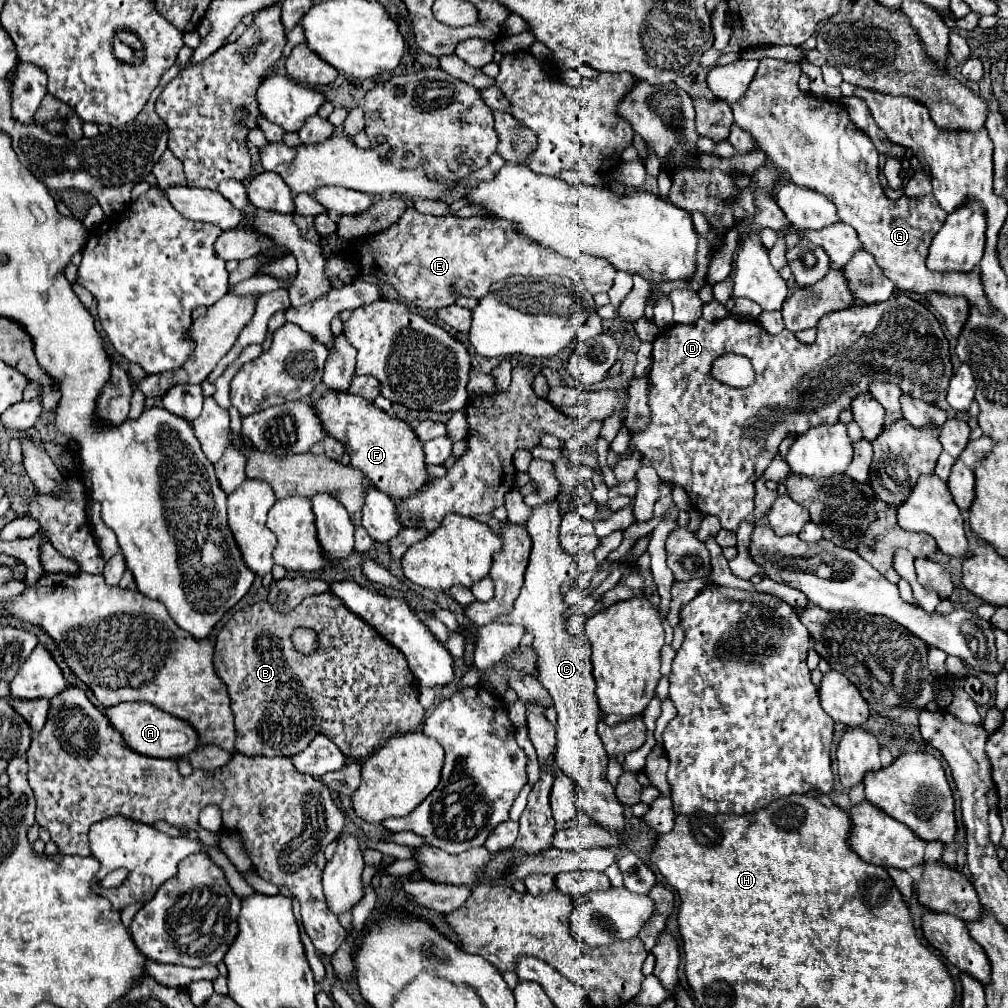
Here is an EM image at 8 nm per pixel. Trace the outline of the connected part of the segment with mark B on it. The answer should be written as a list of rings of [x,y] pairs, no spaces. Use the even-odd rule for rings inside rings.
[[[326,591],[320,595],[310,595],[306,597],[300,607],[294,607],[290,613],[278,613],[270,607],[268,601],[260,601],[248,609],[242,609],[238,613],[232,615],[232,619],[228,619],[224,623],[224,627],[220,629],[218,637],[216,637],[216,647],[214,647],[214,669],[218,673],[218,677],[226,683],[228,687],[228,695],[230,695],[230,707],[234,713],[234,725],[236,725],[236,751],[240,751],[242,755],[254,757],[254,755],[264,755],[264,757],[292,757],[296,753],[300,753],[302,749],[308,747],[308,743],[316,737],[316,735],[326,735],[332,743],[336,743],[336,747],[340,747],[340,751],[344,751],[348,757],[352,759],[360,759],[370,755],[372,751],[376,751],[382,743],[386,743],[390,737],[396,735],[404,735],[408,731],[416,731],[416,727],[424,721],[424,707],[418,703],[418,681],[414,679],[412,671],[408,669],[408,663],[404,659],[404,655],[392,647],[386,639],[382,639],[366,621],[362,621],[358,615],[354,615],[350,609],[346,609],[346,605],[342,603],[342,599],[338,599],[338,595]],[[296,627],[306,627],[312,629],[318,637],[318,647],[314,653],[310,655],[302,655],[294,649],[292,643],[292,633]]]

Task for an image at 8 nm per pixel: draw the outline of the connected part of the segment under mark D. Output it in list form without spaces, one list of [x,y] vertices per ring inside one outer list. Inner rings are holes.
[[[906,295],[890,297],[886,303],[852,305],[842,311],[826,313],[818,321],[816,341],[810,345],[800,343],[794,333],[786,329],[778,335],[770,335],[754,321],[738,321],[734,317],[720,321],[698,319],[690,325],[672,325],[654,339],[652,361],[652,389],[648,395],[652,411],[650,423],[632,433],[622,457],[636,449],[642,455],[642,463],[654,467],[662,481],[680,485],[686,493],[690,489],[690,501],[696,509],[702,515],[718,517],[722,529],[732,533],[736,533],[740,521],[752,515],[754,483],[764,475],[786,435],[800,435],[820,423],[836,423],[840,411],[846,409],[858,393],[868,393],[868,383],[874,379],[894,383],[904,393],[932,403],[946,391],[952,375],[950,353],[940,323],[922,303]],[[726,353],[740,353],[750,359],[756,373],[750,387],[734,389],[712,377],[710,369],[714,359]]]

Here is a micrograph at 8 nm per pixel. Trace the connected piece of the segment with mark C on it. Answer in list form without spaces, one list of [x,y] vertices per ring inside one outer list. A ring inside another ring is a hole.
[[[554,501],[542,507],[534,507],[526,529],[532,537],[532,555],[528,569],[524,573],[524,585],[510,613],[500,617],[500,623],[522,625],[534,635],[534,649],[538,653],[538,681],[548,689],[554,699],[554,709],[558,713],[556,723],[556,765],[574,779],[576,809],[580,815],[596,821],[596,825],[614,831],[614,835],[624,833],[622,803],[614,795],[614,787],[606,781],[608,755],[596,733],[598,725],[598,701],[596,683],[592,677],[590,647],[588,643],[570,637],[566,631],[568,619],[562,615],[566,611],[566,601],[562,589],[576,579],[576,565],[572,557],[560,549],[558,527],[560,513]]]

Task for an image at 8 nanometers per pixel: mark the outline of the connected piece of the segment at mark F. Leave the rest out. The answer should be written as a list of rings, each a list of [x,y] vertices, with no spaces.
[[[326,391],[326,395],[310,401],[310,405],[314,407],[324,431],[344,443],[352,467],[362,471],[380,491],[394,499],[406,499],[414,495],[426,481],[430,481],[424,469],[426,463],[422,443],[418,437],[414,437],[414,431],[406,421],[390,417],[366,399],[346,391]]]

